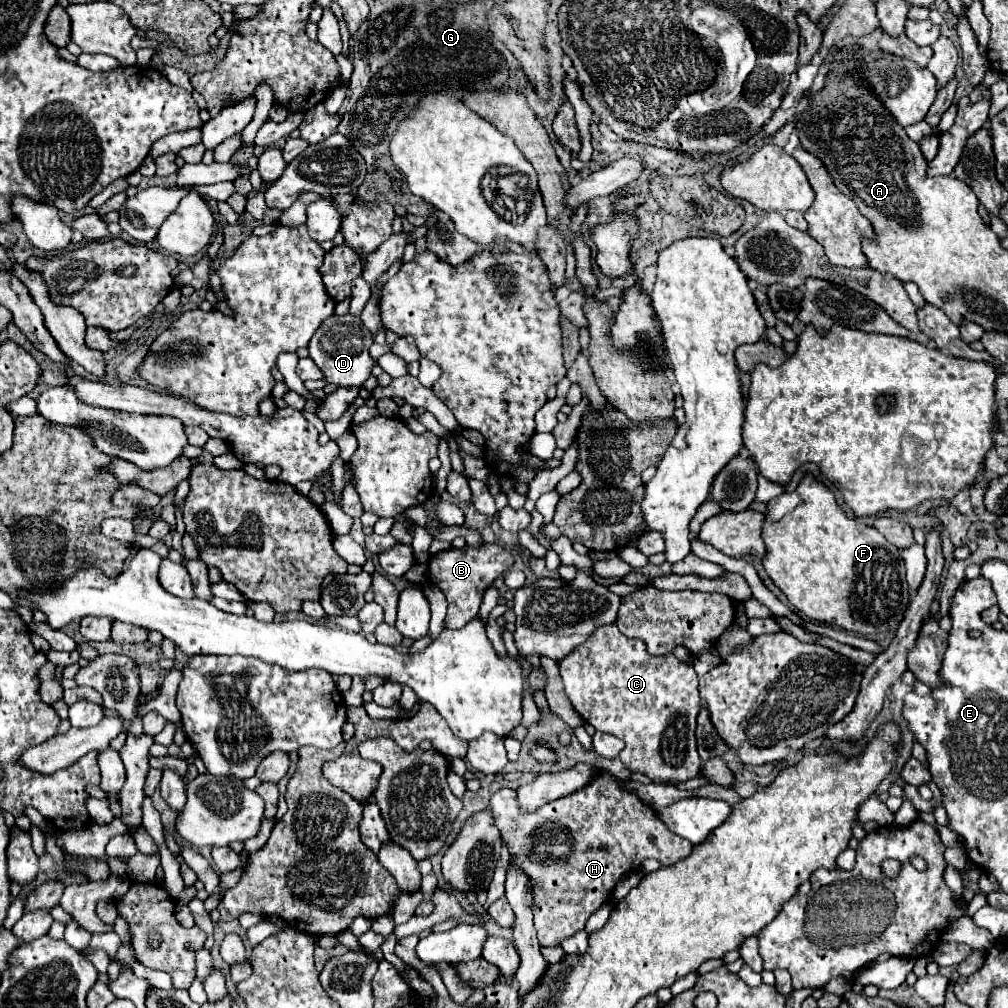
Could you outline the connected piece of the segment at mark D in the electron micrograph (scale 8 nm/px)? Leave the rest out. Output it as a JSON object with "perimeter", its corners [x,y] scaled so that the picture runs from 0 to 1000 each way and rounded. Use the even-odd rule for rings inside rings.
{"perimeter":[[[343,312],[343,313],[329,313],[319,323],[313,327],[310,333],[306,347],[308,355],[312,361],[319,367],[323,381],[333,381],[333,383],[359,383],[363,375],[367,373],[367,367],[371,363],[365,345],[369,343],[367,329],[363,323],[359,323],[359,317],[355,313]]]}

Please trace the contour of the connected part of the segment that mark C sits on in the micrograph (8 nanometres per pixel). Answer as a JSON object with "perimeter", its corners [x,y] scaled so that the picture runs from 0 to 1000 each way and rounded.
{"perimeter":[[[611,619],[593,621],[581,637],[571,641],[563,651],[556,655],[556,671],[560,677],[560,687],[567,696],[567,702],[591,724],[609,728],[619,734],[619,744],[615,754],[627,766],[641,768],[651,778],[671,778],[692,770],[696,754],[690,746],[690,710],[694,706],[692,690],[692,671],[687,661],[675,657],[669,649],[645,651],[637,635],[621,633]]]}

